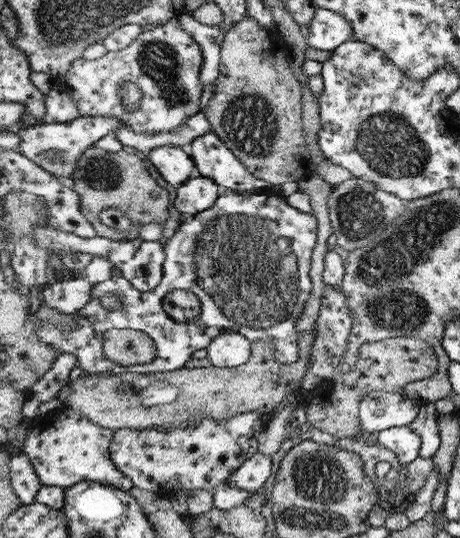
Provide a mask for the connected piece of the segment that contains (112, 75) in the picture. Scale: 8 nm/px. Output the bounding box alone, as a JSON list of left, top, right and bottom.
[61,17,204,133]

